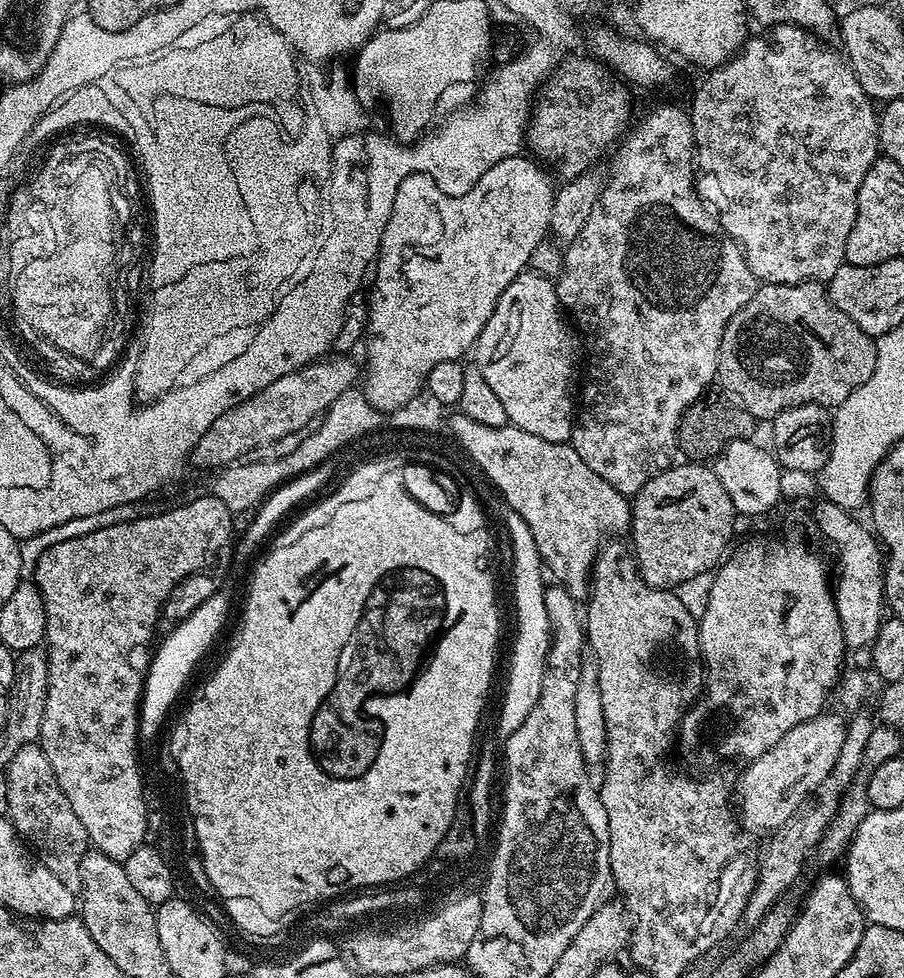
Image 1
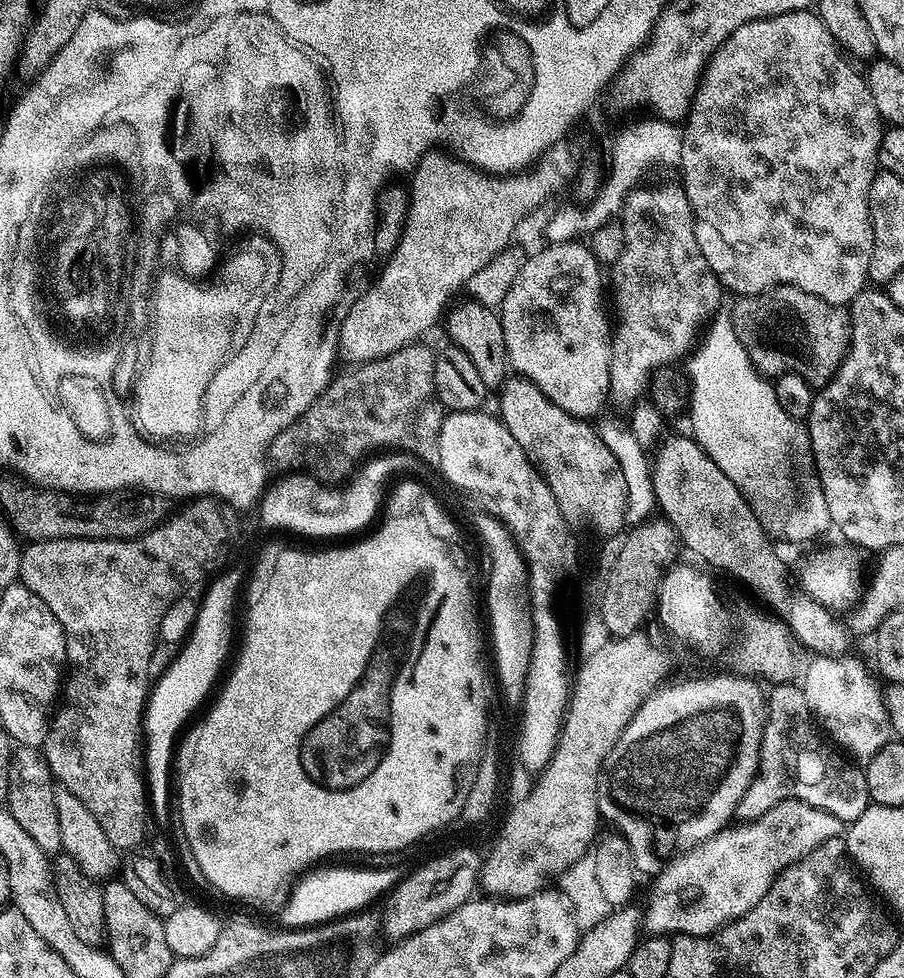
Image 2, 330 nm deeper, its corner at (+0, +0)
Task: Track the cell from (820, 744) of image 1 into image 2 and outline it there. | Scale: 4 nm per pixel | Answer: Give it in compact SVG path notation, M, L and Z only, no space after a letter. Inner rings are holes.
M783 800L778 802L778 806L766 810L766 814L762 814L756 820L733 823L718 834L706 838L698 846L669 859L665 863L668 865L665 868L663 865L655 873L656 881L648 892L648 909L645 907L642 912L643 931L669 938L677 934L711 936L722 925L729 924L731 920L738 919L754 906L758 906L758 902L762 902L766 890L770 890L770 886L780 873L803 858L810 850L820 846L822 842L840 836L845 828L844 821L834 818L834 814L801 800Z

